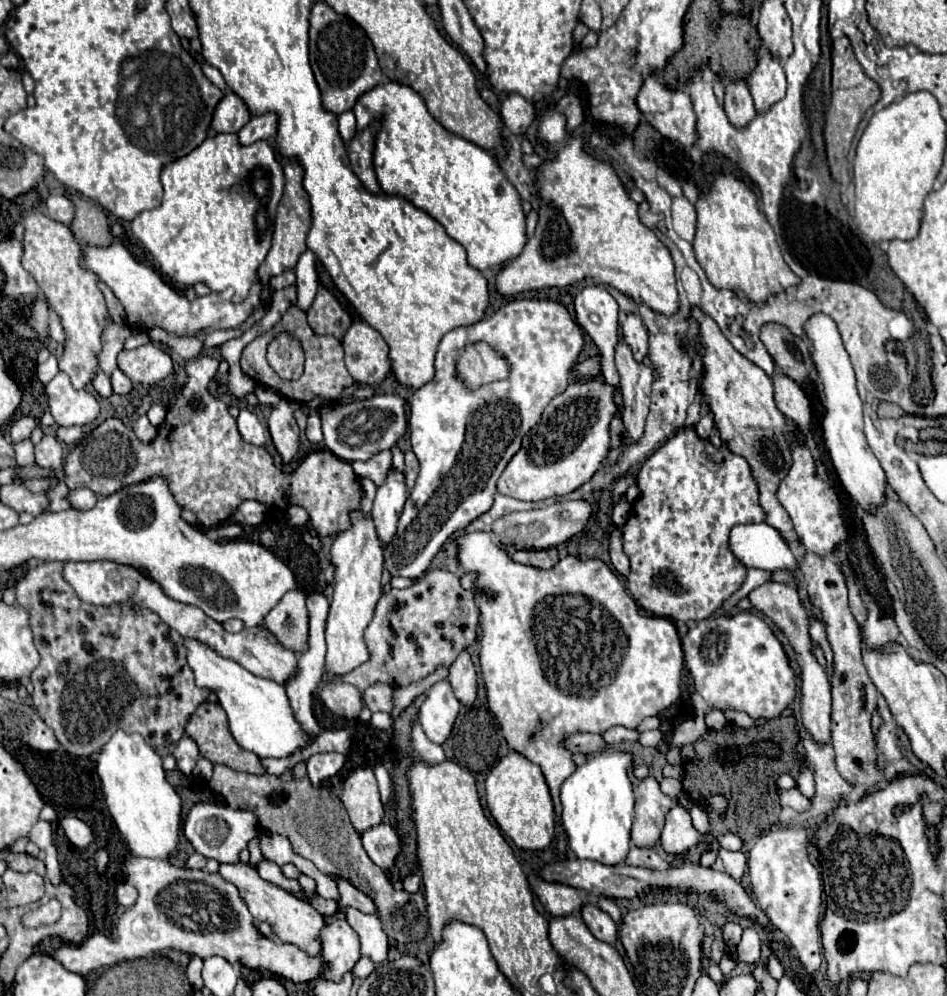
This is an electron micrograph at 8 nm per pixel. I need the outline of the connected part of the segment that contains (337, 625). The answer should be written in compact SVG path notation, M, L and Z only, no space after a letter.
M359 508L349 512L351 528L335 536L331 544L331 564L335 566L335 586L333 600L329 606L327 618L327 658L325 672L327 676L347 674L351 668L367 662L367 646L363 644L363 632L371 622L375 604L381 596L381 572L383 572L383 548L377 538L375 522L369 516L363 516Z

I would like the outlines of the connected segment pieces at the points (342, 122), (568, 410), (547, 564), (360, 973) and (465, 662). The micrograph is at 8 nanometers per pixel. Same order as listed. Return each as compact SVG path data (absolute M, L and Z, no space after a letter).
M347 110L347 112L343 112L343 114L339 116L339 132L341 132L341 136L343 136L345 142L349 142L351 136L355 136L355 132L357 132L357 122L355 122L353 110Z
M599 378L585 380L585 382L571 382L569 388L559 394L551 404L545 408L541 424L537 424L529 436L523 438L521 450L511 458L507 468L503 470L497 492L509 498L527 500L527 502L539 502L551 496L565 496L571 494L575 488L591 480L591 476L599 470L603 458L609 452L609 422L615 414L615 404L611 400L611 388Z
M557 548L547 550L517 550L513 556L515 562L537 566L537 568L553 568L557 564Z
M365 956L355 964L355 968L353 968L353 974L357 976L357 978L361 978L361 980L365 980L371 972L375 970L375 964L371 964L371 960L367 960Z
M463 650L457 660L449 668L449 682L453 686L453 692L457 700L465 706L471 706L477 696L477 672L471 662L471 656L467 650Z

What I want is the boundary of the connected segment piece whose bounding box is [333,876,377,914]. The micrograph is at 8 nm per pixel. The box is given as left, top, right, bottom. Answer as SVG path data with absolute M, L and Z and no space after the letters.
M333 876L333 878L337 880L337 888L339 888L339 894L341 894L341 898L337 902L339 906L353 906L353 908L357 908L357 910L361 910L365 914L377 914L375 904L367 894L363 894L359 888L355 888L345 878L337 878L337 876Z

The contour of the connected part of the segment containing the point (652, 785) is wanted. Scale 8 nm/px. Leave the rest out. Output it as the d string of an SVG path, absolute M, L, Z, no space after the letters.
M647 776L639 782L635 820L631 830L631 842L637 848L651 848L665 826L665 816L673 808L675 800L661 792L659 782L653 776Z

